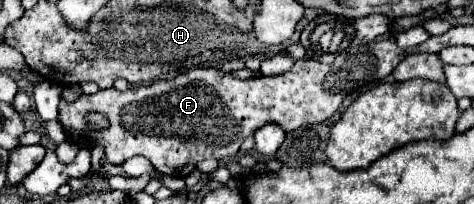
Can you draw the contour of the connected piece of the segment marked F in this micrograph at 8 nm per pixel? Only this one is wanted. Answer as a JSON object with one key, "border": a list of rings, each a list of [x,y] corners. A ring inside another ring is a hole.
{"border":[[[381,39],[373,41],[367,45],[361,45],[357,49],[349,49],[349,53],[337,55],[335,65],[325,65],[313,59],[301,59],[295,61],[293,69],[275,75],[275,77],[251,77],[251,79],[235,79],[229,73],[223,73],[219,69],[191,69],[187,73],[177,75],[175,79],[169,81],[159,81],[153,85],[141,85],[133,87],[127,91],[117,91],[117,89],[101,89],[95,95],[79,95],[75,101],[61,99],[59,103],[59,123],[63,125],[67,139],[71,143],[85,143],[93,145],[95,141],[103,145],[105,159],[111,165],[121,165],[129,157],[143,155],[147,157],[155,171],[171,177],[181,177],[185,179],[199,161],[203,159],[233,159],[241,147],[241,141],[263,127],[265,123],[279,123],[285,131],[295,131],[305,125],[317,125],[327,121],[343,103],[345,93],[355,91],[355,87],[369,85],[373,81],[379,81],[387,77],[403,57],[409,55],[409,51],[401,51],[393,39]],[[91,111],[103,113],[109,121],[109,127],[103,129],[91,129],[87,115]]]}

